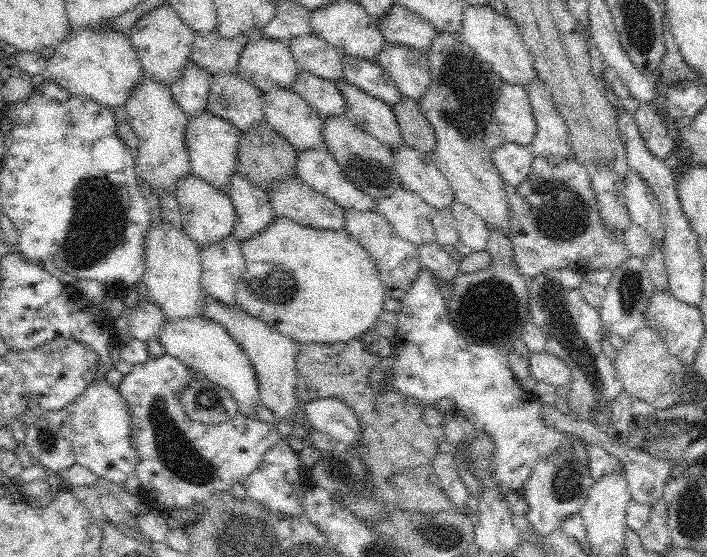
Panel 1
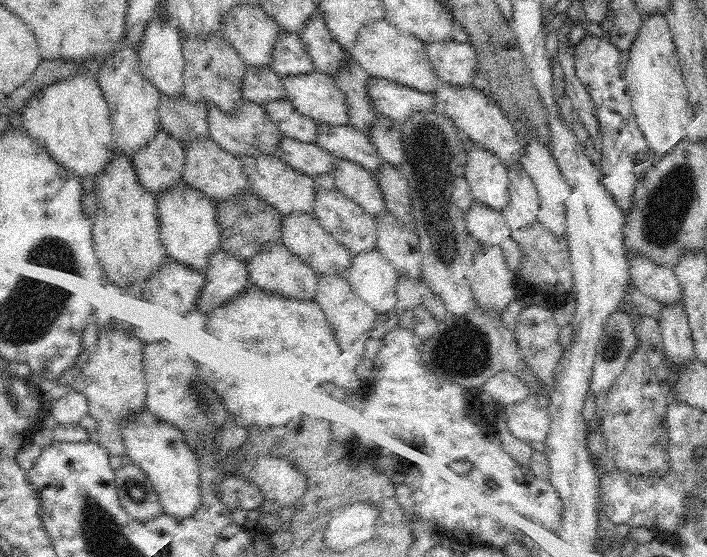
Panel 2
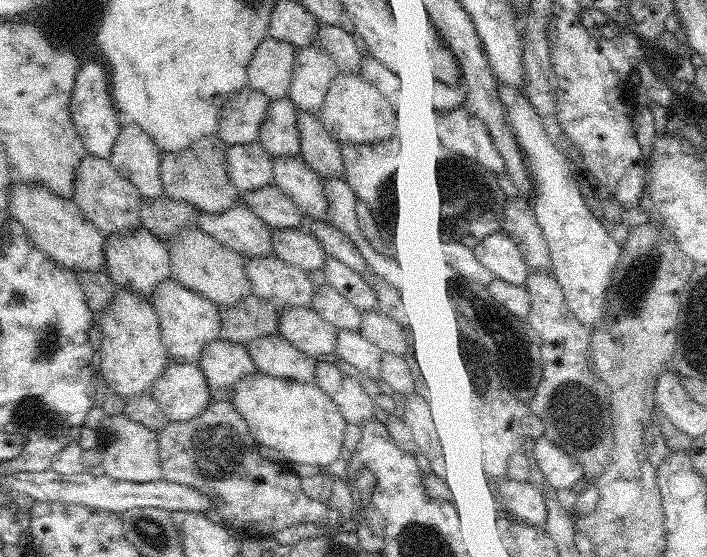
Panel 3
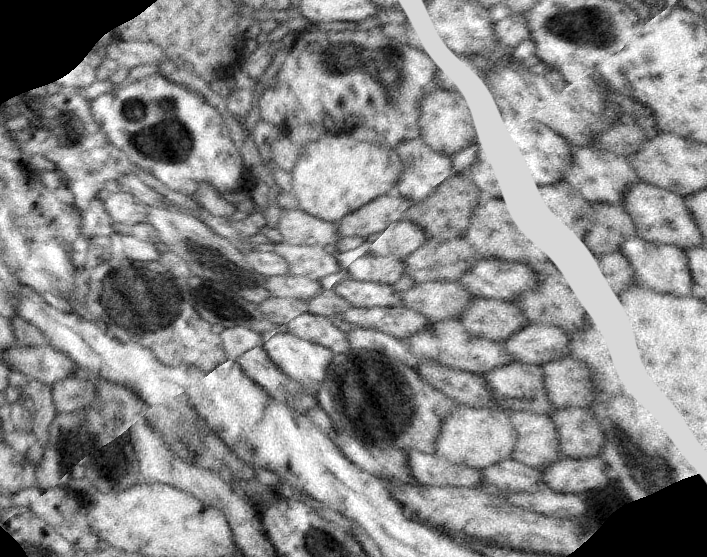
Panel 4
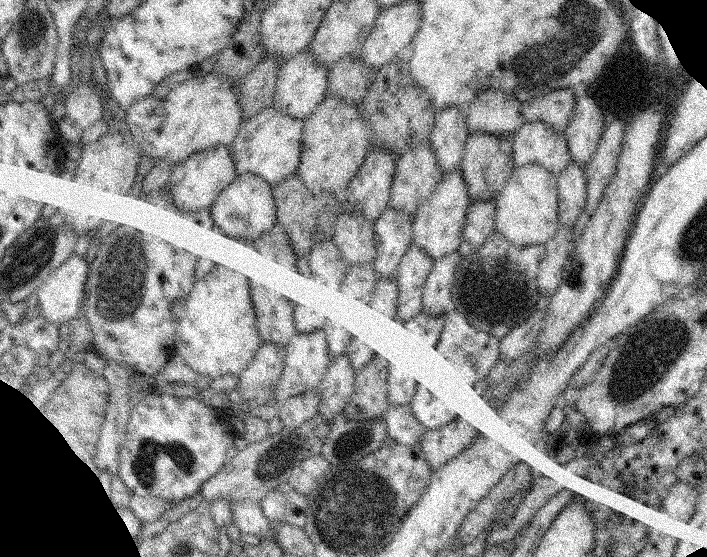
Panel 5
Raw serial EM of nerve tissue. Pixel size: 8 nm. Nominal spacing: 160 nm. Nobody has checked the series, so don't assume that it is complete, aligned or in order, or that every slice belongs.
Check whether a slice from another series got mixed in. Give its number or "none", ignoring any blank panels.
none

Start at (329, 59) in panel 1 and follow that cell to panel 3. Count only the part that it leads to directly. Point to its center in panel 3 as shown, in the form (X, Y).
(277, 212)

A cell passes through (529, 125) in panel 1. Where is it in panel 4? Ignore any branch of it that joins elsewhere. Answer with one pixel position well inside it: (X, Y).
(304, 360)

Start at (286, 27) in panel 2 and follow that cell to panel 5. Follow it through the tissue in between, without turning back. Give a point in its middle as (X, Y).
(556, 108)

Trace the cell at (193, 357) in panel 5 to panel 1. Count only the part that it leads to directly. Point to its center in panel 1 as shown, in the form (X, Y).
(318, 286)

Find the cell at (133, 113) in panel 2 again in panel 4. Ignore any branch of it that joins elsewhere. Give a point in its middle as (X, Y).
(658, 215)

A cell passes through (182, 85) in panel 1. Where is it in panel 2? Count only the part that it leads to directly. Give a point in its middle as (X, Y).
(160, 166)

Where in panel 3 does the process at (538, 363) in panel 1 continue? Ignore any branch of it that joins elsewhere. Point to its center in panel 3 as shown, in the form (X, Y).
(527, 502)

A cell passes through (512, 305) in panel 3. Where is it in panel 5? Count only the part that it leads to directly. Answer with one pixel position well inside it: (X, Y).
(403, 428)

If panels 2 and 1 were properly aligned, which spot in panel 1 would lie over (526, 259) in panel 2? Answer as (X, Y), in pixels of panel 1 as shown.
(543, 225)

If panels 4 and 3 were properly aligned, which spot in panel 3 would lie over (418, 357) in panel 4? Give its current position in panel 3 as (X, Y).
(353, 225)

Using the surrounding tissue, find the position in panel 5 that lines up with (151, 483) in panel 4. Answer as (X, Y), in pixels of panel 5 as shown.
(537, 550)

